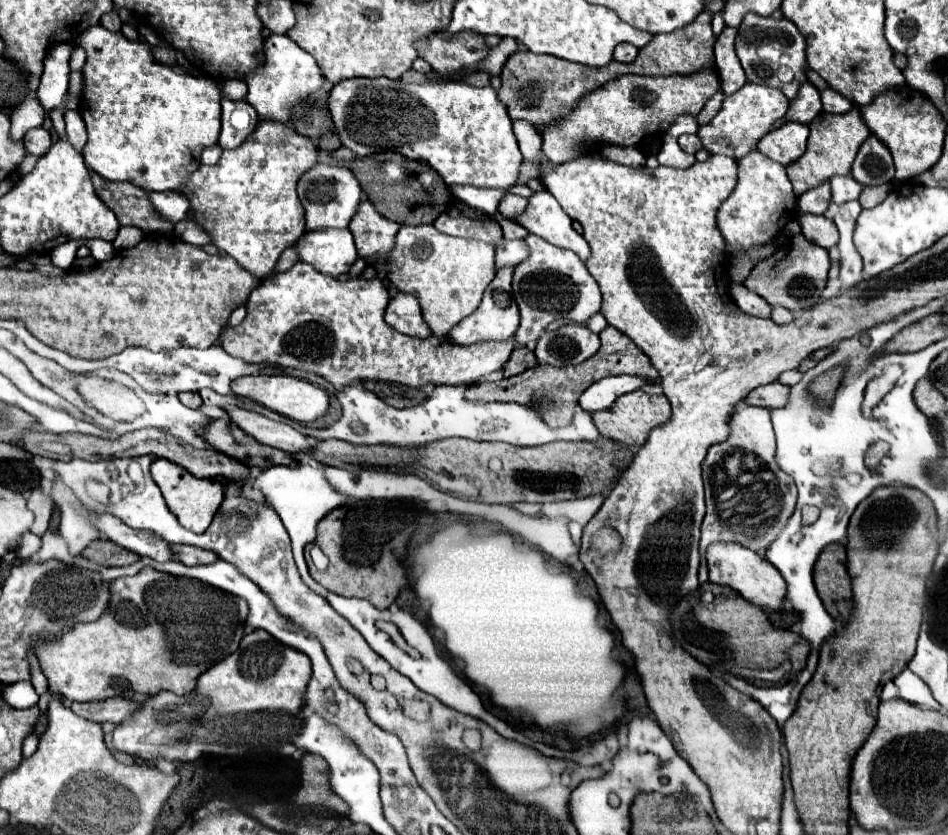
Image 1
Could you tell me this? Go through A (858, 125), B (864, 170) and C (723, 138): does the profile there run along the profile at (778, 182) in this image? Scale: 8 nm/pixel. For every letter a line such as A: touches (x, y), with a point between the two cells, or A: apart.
A: touches (790, 182)
B: apart
C: touches (746, 154)

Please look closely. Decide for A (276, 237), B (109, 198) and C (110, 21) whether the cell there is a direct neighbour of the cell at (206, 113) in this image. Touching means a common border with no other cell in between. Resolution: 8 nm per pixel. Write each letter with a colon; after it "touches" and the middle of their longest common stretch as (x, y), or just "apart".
A: touches (189, 177)
B: touches (118, 180)
C: touches (108, 29)

